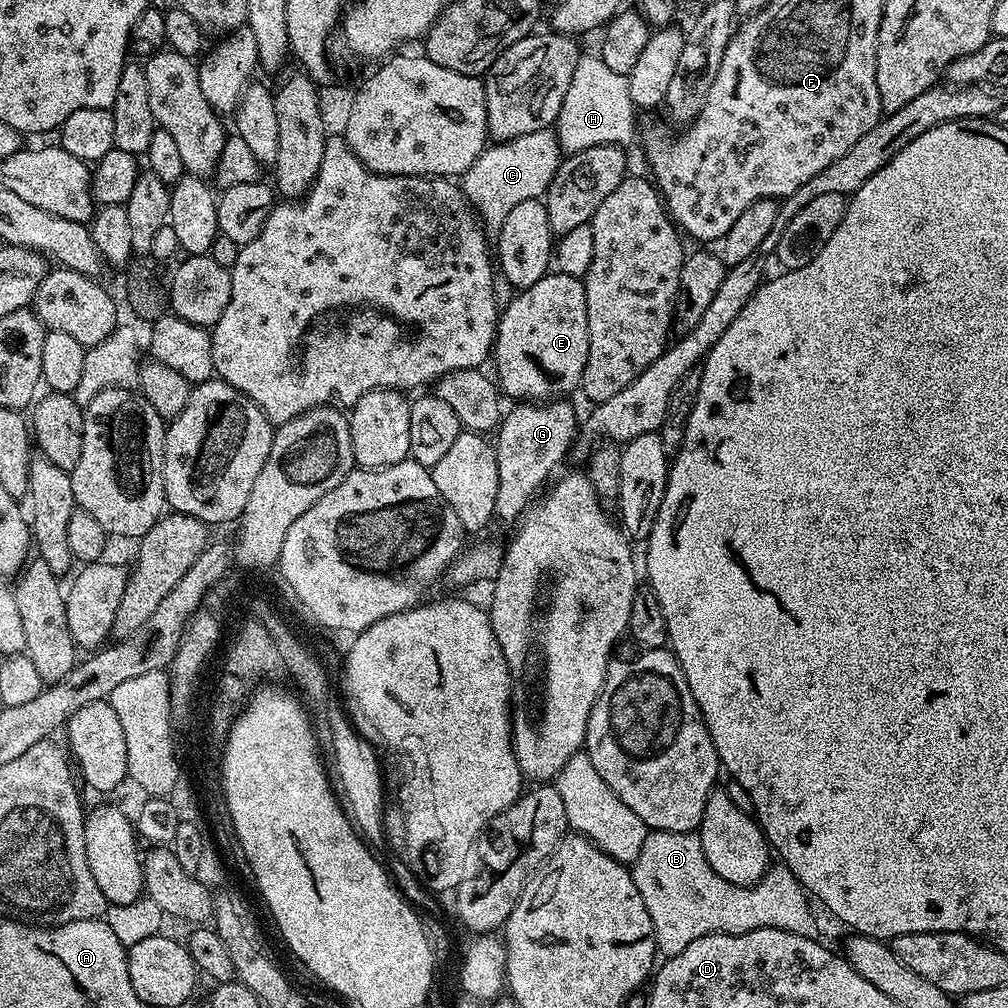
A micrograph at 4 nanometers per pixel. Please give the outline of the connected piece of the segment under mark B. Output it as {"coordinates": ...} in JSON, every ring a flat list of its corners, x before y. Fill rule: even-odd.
{"coordinates":[[652,830,649,831,646,842,642,842,642,850,638,850,638,858,632,861,630,871,634,886,638,886,638,894,642,894,642,902,646,902,646,914,650,914,650,922,656,935,656,950,661,957,682,954,682,950,686,950,690,942,703,936,712,936,715,932,737,936,759,928,777,928,799,936,816,938,821,935,820,928,816,925,816,916,808,905,808,893,801,886,798,877,783,862,773,863,758,883,743,888,714,874,710,862,706,862,706,854,702,854,699,835]]}

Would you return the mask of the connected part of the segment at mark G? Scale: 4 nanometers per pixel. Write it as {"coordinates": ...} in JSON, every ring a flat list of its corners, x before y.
{"coordinates":[[553,398,547,402,516,402,509,412,507,409,503,413,494,436,500,479,496,499,496,516,499,519,515,521,529,505,528,498,540,483,563,462,576,436,576,412,568,402,564,398]]}

